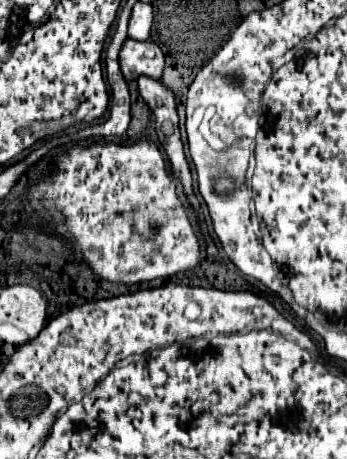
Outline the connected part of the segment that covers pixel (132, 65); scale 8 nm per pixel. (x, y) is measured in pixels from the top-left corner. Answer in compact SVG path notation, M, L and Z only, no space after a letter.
M126 38L120 50L120 68L126 80L138 78L140 74L154 76L156 80L160 80L164 68L164 54L154 42Z

